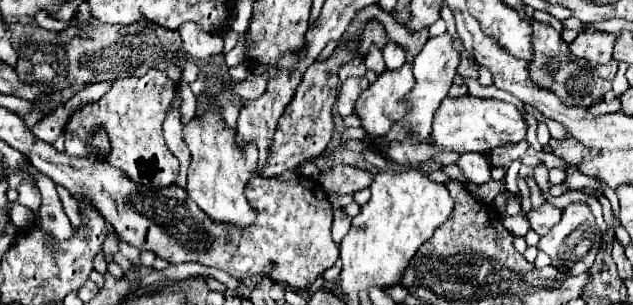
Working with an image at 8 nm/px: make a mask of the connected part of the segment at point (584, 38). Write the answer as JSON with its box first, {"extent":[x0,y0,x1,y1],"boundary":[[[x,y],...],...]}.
{"extent":[571,32,615,64],"boundary":[[[581,32],[571,44],[571,52],[579,58],[597,62],[597,64],[607,64],[613,58],[613,42],[615,34],[607,32]]]}

